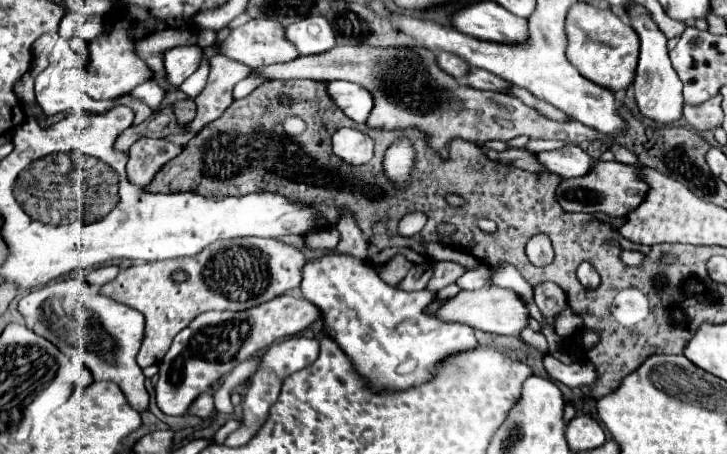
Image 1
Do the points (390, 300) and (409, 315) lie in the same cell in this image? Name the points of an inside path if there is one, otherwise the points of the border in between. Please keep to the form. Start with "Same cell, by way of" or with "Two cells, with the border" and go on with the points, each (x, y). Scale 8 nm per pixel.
Same cell, by way of (397, 312)

